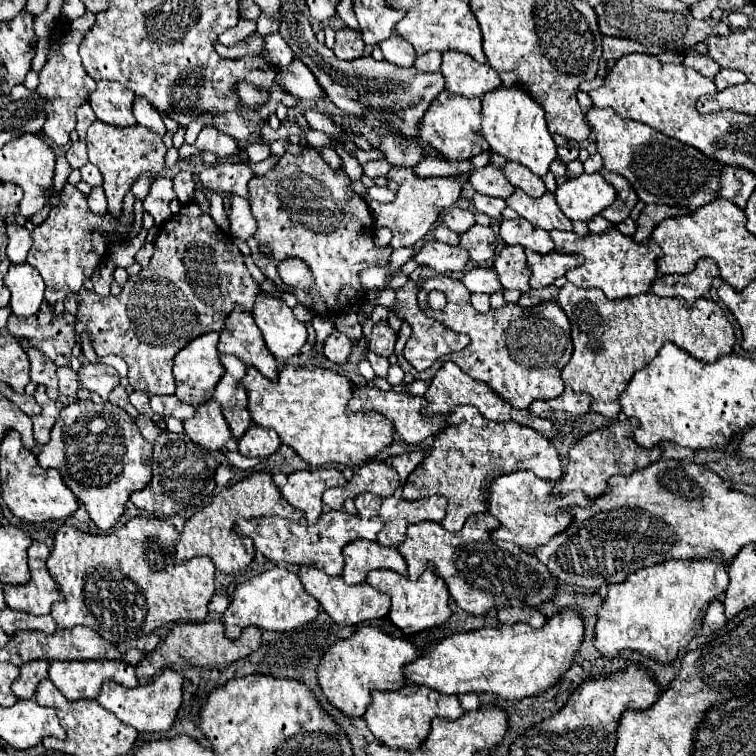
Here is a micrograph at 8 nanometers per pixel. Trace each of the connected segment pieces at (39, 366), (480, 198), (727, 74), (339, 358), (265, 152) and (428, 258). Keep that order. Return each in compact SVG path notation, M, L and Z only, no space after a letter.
M29 348L27 356L31 360L31 380L35 384L43 384L47 388L47 396L51 400L57 400L57 366L53 362L49 362L49 358L45 358L37 348Z
M475 194L471 202L473 202L473 206L475 206L479 212L491 216L493 220L501 220L501 212L503 212L503 208L507 206L503 198L485 196L485 194Z
M721 70L717 76L715 76L715 86L717 90L725 90L729 86L735 86L735 84L745 84L747 78L745 74L741 74L739 70Z
M333 332L329 336L329 340L325 342L323 354L335 364L345 364L349 354L351 354L351 348L353 348L353 340L351 338L347 338L343 333Z
M261 142L250 144L246 151L252 163L260 162L270 156L270 146Z
M431 240L421 246L415 260L417 264L431 266L437 274L443 274L443 272L451 274L457 270L465 270L469 254L461 246L449 246L449 244Z

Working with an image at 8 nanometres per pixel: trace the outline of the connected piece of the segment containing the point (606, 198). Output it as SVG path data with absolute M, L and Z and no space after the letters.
M583 172L581 176L569 178L565 184L557 186L555 198L569 220L585 222L603 208L611 206L617 198L617 192L599 172Z

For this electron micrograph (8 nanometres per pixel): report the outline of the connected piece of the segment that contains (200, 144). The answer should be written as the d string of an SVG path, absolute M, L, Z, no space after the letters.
M205 126L205 128L201 130L201 134L199 134L197 142L195 142L195 148L197 148L197 152L209 150L209 152L217 154L219 158L233 156L233 154L239 150L239 146L237 146L237 142L235 142L233 138L229 138L227 134L221 134L221 132L219 132L217 128L213 128L213 126Z

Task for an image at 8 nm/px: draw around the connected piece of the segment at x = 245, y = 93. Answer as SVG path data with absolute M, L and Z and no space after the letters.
M239 82L239 84L237 84L237 94L239 94L241 102L243 102L247 108L259 108L259 106L267 100L267 92L257 90L255 86L251 86L251 84L247 84L247 82Z

